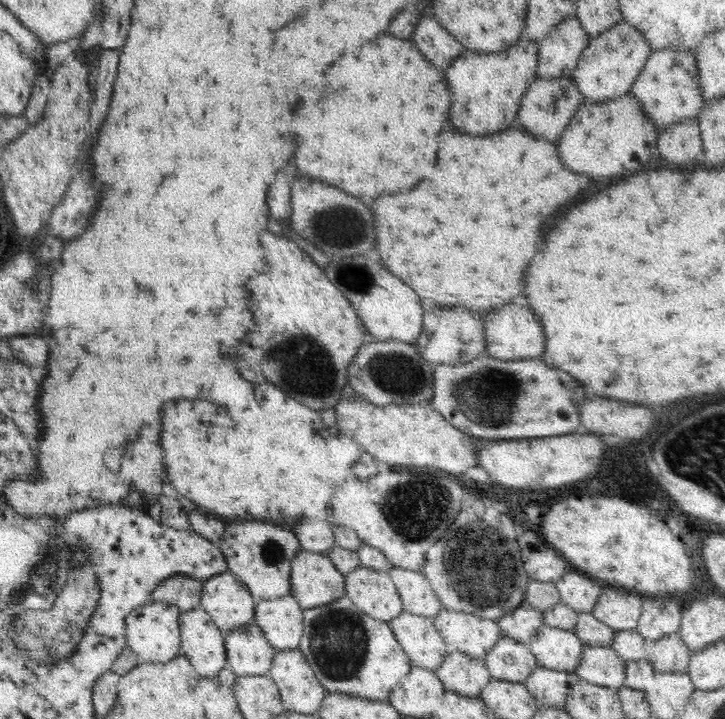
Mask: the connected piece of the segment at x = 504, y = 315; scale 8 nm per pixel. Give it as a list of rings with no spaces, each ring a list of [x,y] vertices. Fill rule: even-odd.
[[[506,304],[490,314],[483,314],[486,356],[504,361],[541,357],[546,346],[544,330],[540,320],[530,312],[528,306]]]

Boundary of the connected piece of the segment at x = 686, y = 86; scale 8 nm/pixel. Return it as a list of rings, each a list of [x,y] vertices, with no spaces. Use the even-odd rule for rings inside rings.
[[[668,47],[651,51],[638,80],[632,85],[630,94],[639,100],[644,114],[660,131],[668,125],[696,118],[704,104],[695,54],[696,50],[690,48]]]

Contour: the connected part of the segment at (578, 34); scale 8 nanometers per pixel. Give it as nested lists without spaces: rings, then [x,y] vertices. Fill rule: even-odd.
[[[576,16],[565,20],[537,43],[538,74],[548,80],[572,77],[589,39]]]

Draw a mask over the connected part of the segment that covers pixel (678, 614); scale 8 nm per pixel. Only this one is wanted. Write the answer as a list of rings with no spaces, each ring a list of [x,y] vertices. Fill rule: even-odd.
[[[656,595],[644,597],[642,615],[636,630],[644,639],[658,640],[679,633],[682,622],[683,599]]]

